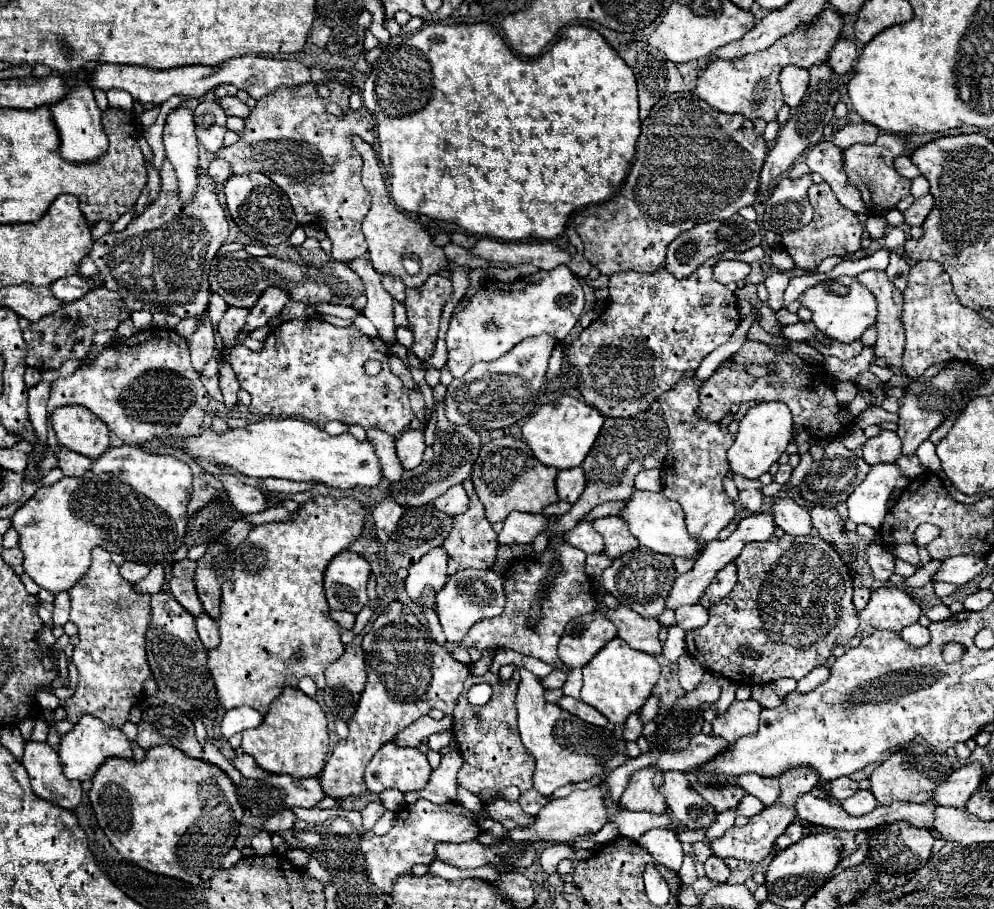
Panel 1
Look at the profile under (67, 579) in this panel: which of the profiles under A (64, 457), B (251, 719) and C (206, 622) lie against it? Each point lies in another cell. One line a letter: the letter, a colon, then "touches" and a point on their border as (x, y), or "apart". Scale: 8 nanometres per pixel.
A: touches (83, 475)
B: apart
C: apart

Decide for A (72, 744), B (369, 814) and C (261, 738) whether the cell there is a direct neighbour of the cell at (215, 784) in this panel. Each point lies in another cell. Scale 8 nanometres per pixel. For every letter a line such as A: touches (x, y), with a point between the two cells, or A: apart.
A: touches (110, 759)
B: apart
C: apart

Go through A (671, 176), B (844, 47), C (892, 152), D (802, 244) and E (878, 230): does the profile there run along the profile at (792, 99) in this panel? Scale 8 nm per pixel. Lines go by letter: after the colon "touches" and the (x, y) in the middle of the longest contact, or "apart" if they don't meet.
A: apart
B: apart
C: apart
D: apart
E: apart

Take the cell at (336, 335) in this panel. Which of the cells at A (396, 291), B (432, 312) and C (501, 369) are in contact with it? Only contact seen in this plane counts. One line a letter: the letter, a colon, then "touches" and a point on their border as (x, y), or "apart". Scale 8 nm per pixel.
A: apart
B: apart
C: apart

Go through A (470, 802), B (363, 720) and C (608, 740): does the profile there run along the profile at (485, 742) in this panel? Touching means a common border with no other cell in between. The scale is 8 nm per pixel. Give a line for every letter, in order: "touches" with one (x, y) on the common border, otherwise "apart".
A: touches (467, 789)
B: touches (460, 694)
C: touches (520, 736)

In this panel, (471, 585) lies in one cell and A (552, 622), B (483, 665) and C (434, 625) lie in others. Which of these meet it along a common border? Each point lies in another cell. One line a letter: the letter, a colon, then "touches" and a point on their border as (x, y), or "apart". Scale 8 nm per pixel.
A: touches (488, 618)
B: apart
C: touches (441, 625)

